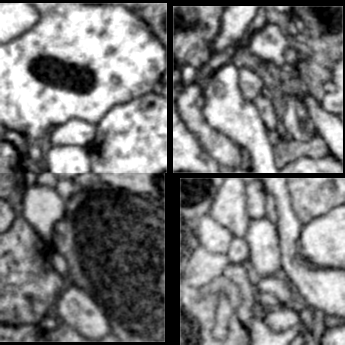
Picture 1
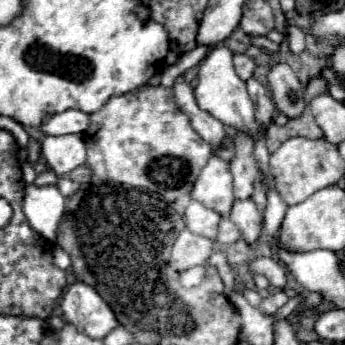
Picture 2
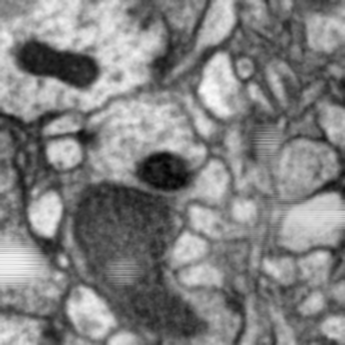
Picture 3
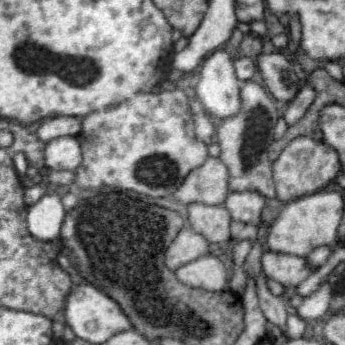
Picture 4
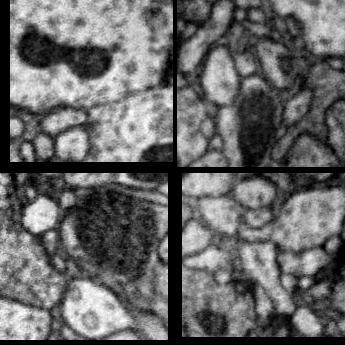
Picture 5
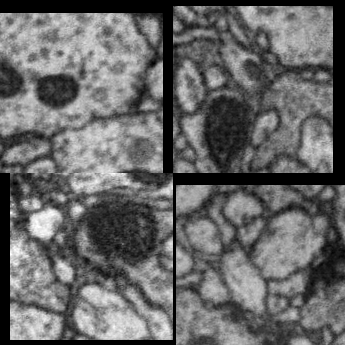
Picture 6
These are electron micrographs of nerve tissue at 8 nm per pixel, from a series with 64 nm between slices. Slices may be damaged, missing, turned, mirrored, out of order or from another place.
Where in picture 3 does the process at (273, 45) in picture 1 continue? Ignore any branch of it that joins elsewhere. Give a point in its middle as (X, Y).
(254, 11)

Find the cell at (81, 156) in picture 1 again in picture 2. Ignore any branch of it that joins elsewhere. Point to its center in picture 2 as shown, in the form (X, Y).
(65, 154)

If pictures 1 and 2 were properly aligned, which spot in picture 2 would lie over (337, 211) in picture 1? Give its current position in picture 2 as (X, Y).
(322, 192)

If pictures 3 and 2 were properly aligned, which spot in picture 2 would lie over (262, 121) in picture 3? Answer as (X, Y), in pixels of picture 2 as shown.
(262, 121)

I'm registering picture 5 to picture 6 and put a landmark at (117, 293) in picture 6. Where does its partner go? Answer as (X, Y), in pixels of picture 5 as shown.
(110, 289)

